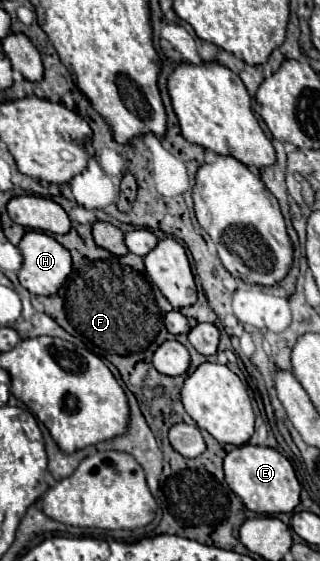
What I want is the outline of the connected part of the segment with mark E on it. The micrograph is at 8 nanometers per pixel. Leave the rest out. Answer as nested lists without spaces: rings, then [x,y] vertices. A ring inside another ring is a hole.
[[[243,445],[235,447],[223,459],[223,473],[225,481],[231,491],[243,501],[243,505],[259,515],[275,515],[275,513],[291,513],[299,505],[299,481],[291,463],[269,447],[255,447]]]

